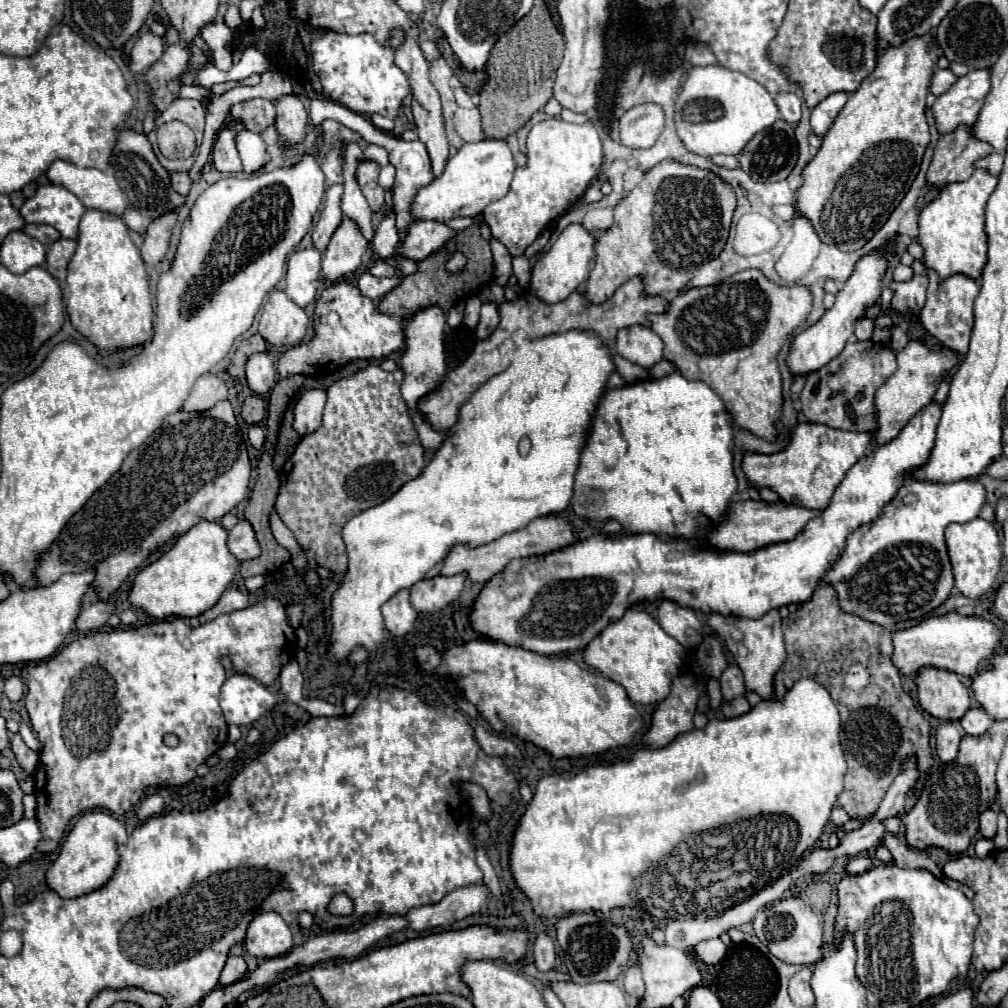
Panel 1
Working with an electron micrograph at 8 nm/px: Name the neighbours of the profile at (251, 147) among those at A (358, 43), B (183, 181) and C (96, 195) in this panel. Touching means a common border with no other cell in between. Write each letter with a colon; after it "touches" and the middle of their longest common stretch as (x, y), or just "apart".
A: apart
B: apart
C: apart

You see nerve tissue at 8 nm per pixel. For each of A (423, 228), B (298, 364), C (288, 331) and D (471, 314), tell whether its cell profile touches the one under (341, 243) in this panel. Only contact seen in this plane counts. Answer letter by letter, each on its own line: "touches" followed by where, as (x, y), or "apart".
A: apart
B: touches (337, 281)
C: apart
D: apart

